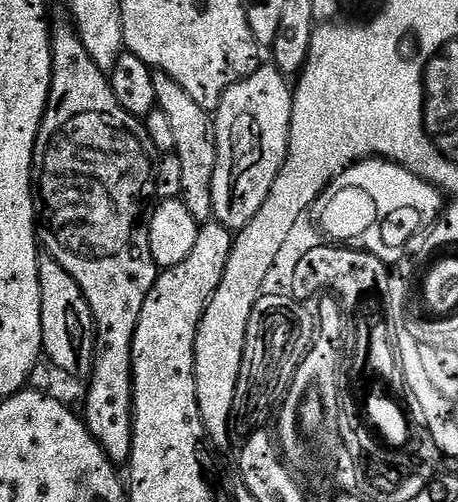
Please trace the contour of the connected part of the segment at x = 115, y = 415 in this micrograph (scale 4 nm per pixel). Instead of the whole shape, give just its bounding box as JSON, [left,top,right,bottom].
[33,24,159,464]

